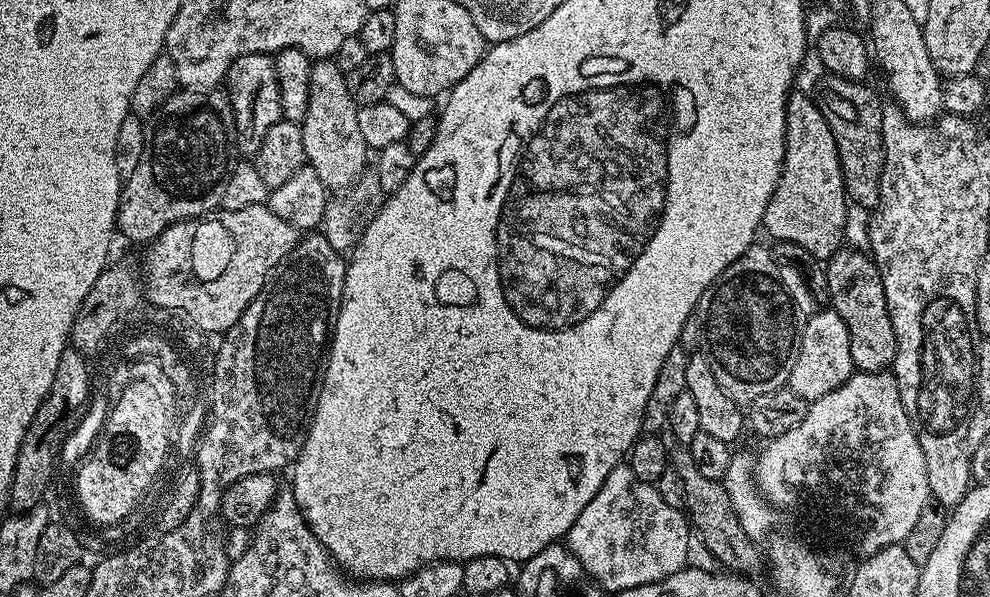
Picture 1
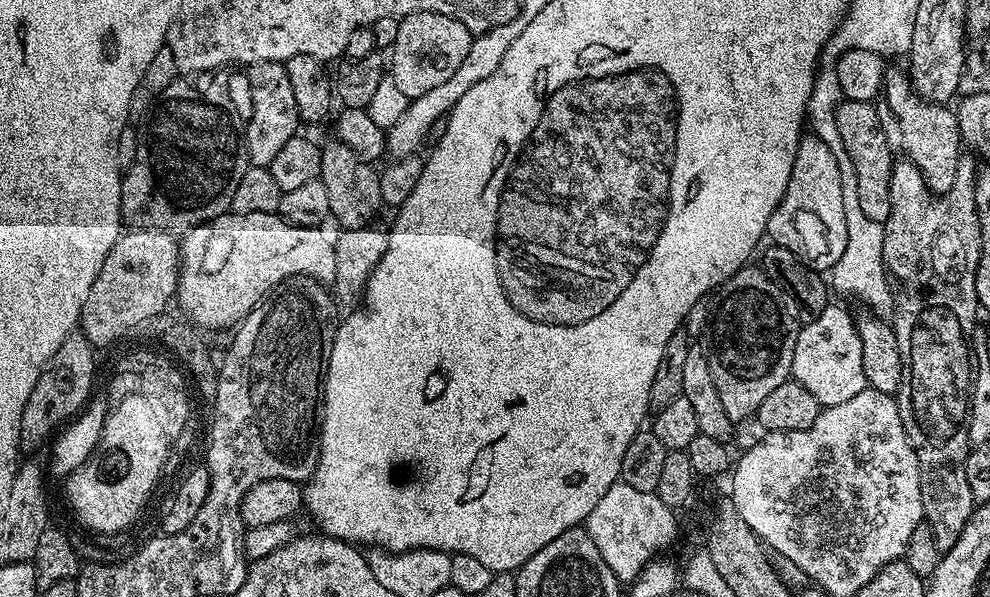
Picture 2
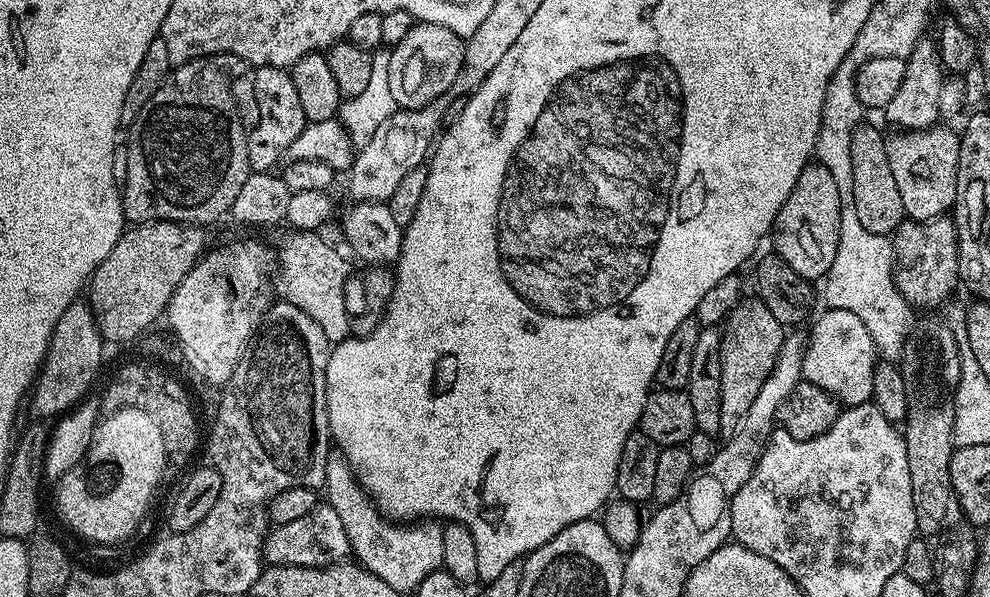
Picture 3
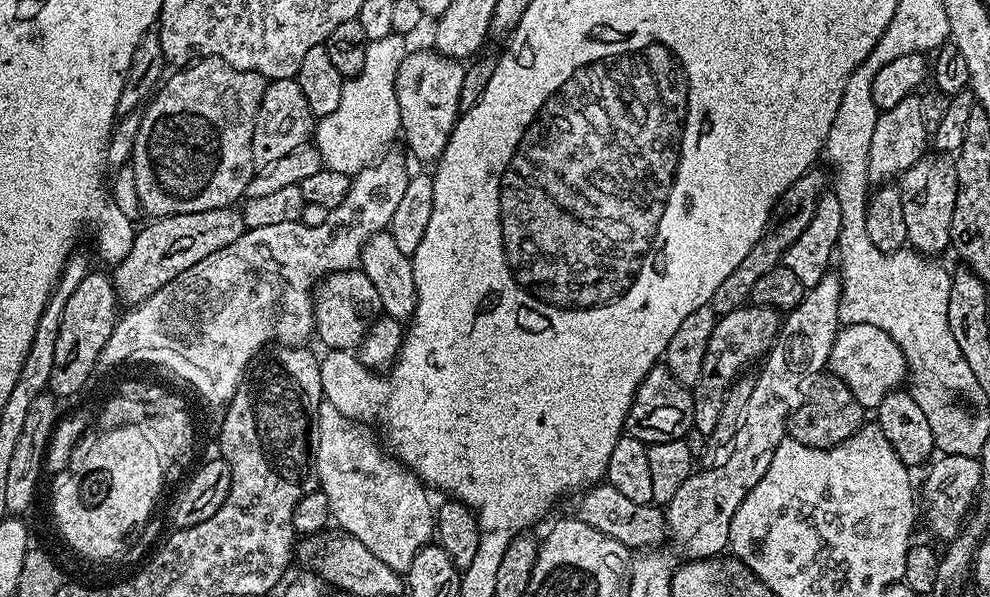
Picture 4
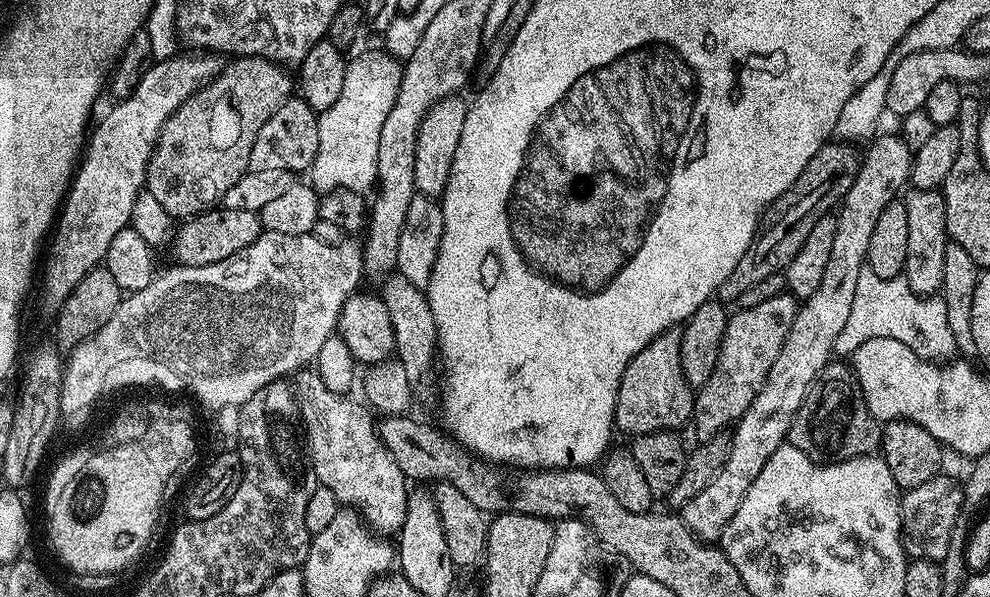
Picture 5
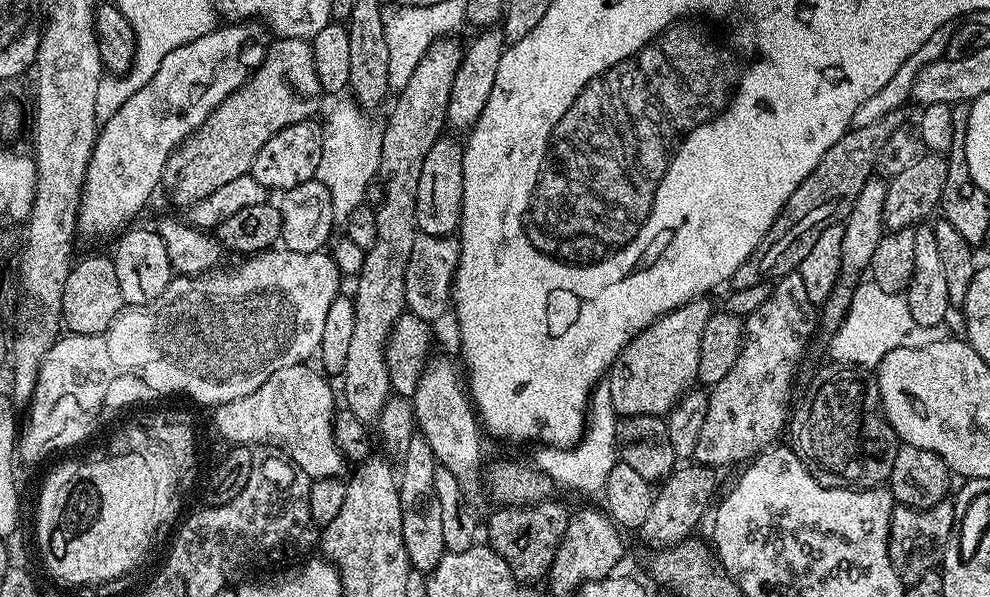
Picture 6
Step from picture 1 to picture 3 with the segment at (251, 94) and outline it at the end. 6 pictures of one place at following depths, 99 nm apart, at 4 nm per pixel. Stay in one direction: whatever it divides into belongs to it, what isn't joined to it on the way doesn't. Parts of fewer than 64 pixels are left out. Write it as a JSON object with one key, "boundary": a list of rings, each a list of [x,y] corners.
{"boundary":[[[266,66],[256,68],[253,73],[252,96],[256,99],[256,112],[260,117],[256,120],[256,129],[248,132],[248,167],[253,172],[270,172],[277,167],[276,163],[279,165],[284,160],[290,142],[302,134],[306,121],[289,69]]]}

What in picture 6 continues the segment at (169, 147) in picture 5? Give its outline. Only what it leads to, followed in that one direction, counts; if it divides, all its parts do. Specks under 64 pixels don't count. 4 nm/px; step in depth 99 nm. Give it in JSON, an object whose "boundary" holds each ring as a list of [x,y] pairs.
{"boundary":[[[276,38],[267,45],[264,60],[255,72],[249,76],[248,80],[234,94],[230,94],[223,100],[215,110],[202,122],[202,126],[186,137],[181,144],[170,154],[166,162],[166,170],[162,181],[163,191],[168,191],[168,196],[176,204],[191,206],[197,204],[208,194],[214,194],[214,190],[226,186],[226,182],[231,182],[234,178],[242,178],[252,171],[252,163],[270,138],[278,134],[286,126],[294,122],[313,119],[320,108],[320,83],[318,82],[318,72],[314,70],[314,54],[309,41],[298,38]]]}

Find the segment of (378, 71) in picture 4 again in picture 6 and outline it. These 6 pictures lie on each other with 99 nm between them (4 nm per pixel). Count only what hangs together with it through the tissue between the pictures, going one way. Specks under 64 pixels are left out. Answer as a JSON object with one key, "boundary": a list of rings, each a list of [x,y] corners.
{"boundary":[[[351,99],[336,104],[322,120],[322,158],[318,161],[316,179],[330,190],[337,225],[348,223],[350,214],[359,204],[365,203],[372,179],[377,179],[382,150],[382,128],[368,118],[369,113]]]}

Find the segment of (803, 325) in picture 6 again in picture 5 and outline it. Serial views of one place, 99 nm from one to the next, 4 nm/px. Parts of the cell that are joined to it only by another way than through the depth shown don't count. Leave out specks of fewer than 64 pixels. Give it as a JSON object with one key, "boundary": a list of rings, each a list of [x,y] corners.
{"boundary":[[[781,294],[729,315],[718,366],[714,366],[710,379],[695,389],[692,401],[691,423],[702,442],[721,435],[744,417],[750,402],[754,402],[758,390],[762,390],[766,374],[770,374],[770,366],[774,366],[774,358],[778,358],[778,350],[782,350],[782,342],[786,342],[786,334],[790,334],[790,326],[794,326],[797,307],[795,296]]]}

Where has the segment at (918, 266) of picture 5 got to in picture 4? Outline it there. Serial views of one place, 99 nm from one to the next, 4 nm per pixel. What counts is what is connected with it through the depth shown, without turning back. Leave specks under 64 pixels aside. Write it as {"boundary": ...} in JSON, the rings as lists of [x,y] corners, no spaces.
{"boundary":[[[926,154],[910,170],[898,177],[902,210],[906,214],[908,244],[925,257],[935,257],[935,252],[949,251],[952,242],[954,206],[958,198],[956,162],[948,154]]]}

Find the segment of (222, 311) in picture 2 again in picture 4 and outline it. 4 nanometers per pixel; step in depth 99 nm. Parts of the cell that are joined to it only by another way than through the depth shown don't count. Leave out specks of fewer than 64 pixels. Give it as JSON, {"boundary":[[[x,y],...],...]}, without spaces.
{"boundary":[[[349,270],[347,272],[331,272],[323,277],[315,285],[314,299],[312,302],[312,318],[314,321],[315,339],[320,339],[328,350],[356,350],[364,340],[364,335],[368,333],[368,327],[372,321],[381,315],[380,299],[378,290],[374,290],[374,282],[366,278],[366,274],[359,270]]]}

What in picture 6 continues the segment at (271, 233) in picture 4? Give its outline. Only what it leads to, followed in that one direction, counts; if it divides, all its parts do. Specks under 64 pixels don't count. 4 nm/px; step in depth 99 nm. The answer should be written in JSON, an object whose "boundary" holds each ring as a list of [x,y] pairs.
{"boundary":[[[276,246],[241,260],[237,268],[225,267],[203,276],[176,276],[158,298],[121,308],[114,322],[98,334],[61,335],[38,370],[38,382],[27,409],[32,436],[19,439],[19,459],[36,464],[59,448],[83,445],[101,401],[124,404],[172,389],[187,389],[200,400],[228,400],[252,392],[261,380],[268,380],[270,374],[278,374],[286,366],[311,361],[311,356],[313,359],[320,351],[326,316],[342,292],[342,275],[331,255],[324,250],[295,252]]]}

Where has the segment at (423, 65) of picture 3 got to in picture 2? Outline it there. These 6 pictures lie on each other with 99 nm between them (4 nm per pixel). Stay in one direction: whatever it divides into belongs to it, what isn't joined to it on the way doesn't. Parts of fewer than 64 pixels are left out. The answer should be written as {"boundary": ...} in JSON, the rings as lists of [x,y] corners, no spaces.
{"boundary":[[[412,12],[400,20],[398,38],[390,50],[390,75],[394,86],[409,98],[434,90],[462,66],[462,58],[470,51],[474,34],[452,16],[437,12]]]}

